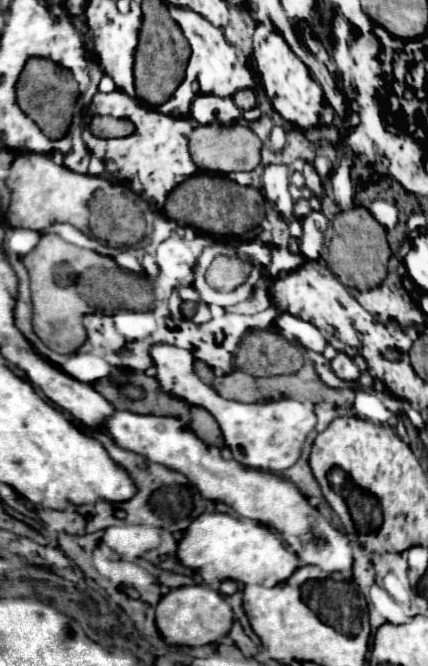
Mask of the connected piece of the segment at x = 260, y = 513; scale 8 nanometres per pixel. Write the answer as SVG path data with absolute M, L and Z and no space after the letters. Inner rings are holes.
M116 410L104 420L104 428L120 448L142 454L150 462L158 462L170 470L186 474L194 486L202 490L204 498L224 502L240 516L280 532L290 550L296 552L304 564L314 564L326 572L352 570L354 556L348 540L308 504L294 484L280 480L276 474L246 468L236 460L224 460L222 456L212 454L194 430L190 430L190 426L174 416L142 416L128 410Z

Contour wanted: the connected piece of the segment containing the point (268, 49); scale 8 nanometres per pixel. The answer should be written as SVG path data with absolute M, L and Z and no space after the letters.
M262 26L262 30L258 30L252 40L252 62L256 62L256 64L262 62L262 72L258 70L260 86L264 88L274 110L284 120L294 124L298 130L314 128L320 120L320 112L324 106L322 86L312 78L306 64L290 50L290 46L282 38L282 34Z

